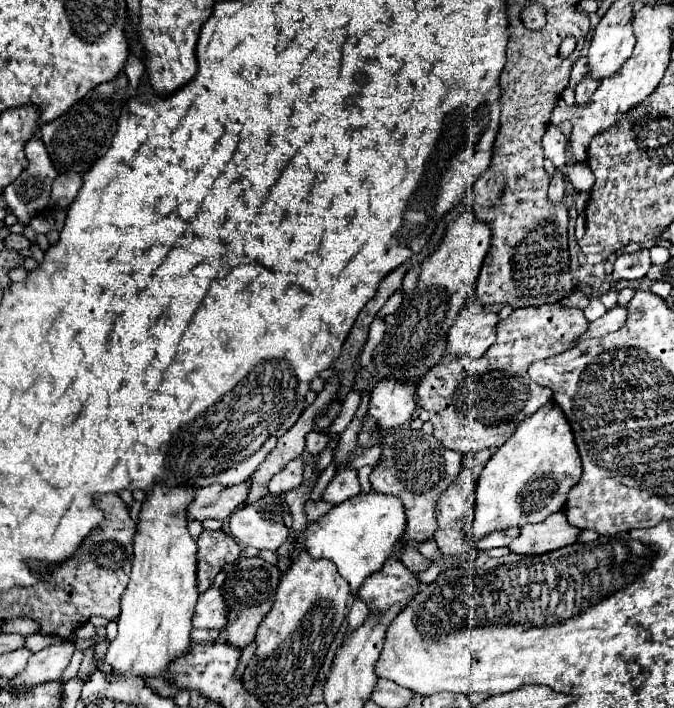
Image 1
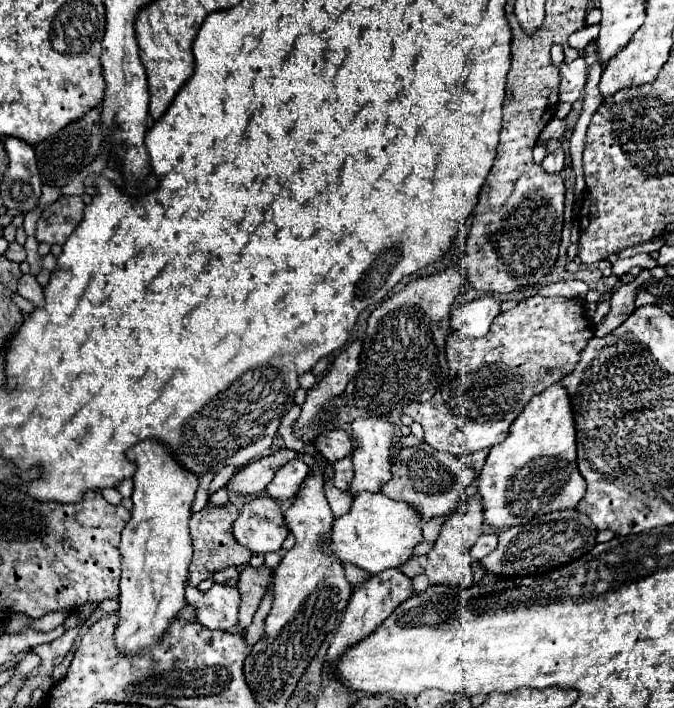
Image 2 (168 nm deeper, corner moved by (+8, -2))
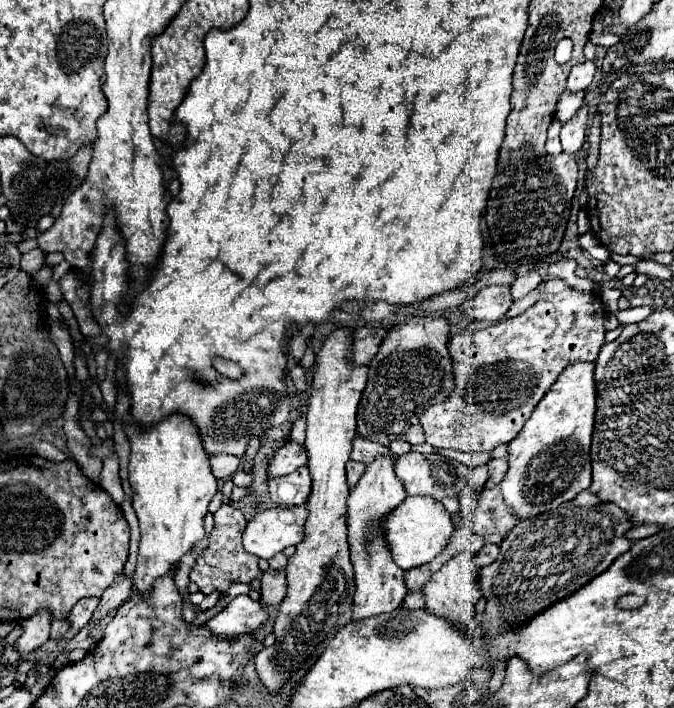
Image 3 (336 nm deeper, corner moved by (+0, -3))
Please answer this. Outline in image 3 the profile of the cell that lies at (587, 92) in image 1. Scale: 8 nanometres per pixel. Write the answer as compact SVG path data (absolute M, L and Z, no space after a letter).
M583 62L577 64L567 80L567 90L579 92L579 90L587 90L587 86L593 82L593 74L595 74L595 64L593 62Z

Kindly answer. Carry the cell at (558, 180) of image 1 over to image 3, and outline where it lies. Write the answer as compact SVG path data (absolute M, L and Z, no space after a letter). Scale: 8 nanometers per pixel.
M583 102L577 114L563 124L563 130L561 130L563 152L575 154L577 150L581 150L585 140L585 128L587 128L587 102Z

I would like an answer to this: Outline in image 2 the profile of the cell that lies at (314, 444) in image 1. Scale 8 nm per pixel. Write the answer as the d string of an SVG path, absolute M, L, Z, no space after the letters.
M333 429L331 433L325 433L325 435L323 433L317 435L313 439L313 445L331 463L351 455L351 439L349 439L349 435L345 431L339 431L339 429Z

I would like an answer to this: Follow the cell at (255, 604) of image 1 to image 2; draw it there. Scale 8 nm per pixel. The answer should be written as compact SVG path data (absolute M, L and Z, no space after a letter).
M245 565L239 571L237 589L239 589L239 595L241 595L241 605L239 605L239 623L237 623L237 627L241 631L245 631L253 621L253 615L255 615L255 611L257 611L257 607L259 607L263 595L265 595L269 575L271 575L271 569L265 567L265 565L261 565L261 567Z

